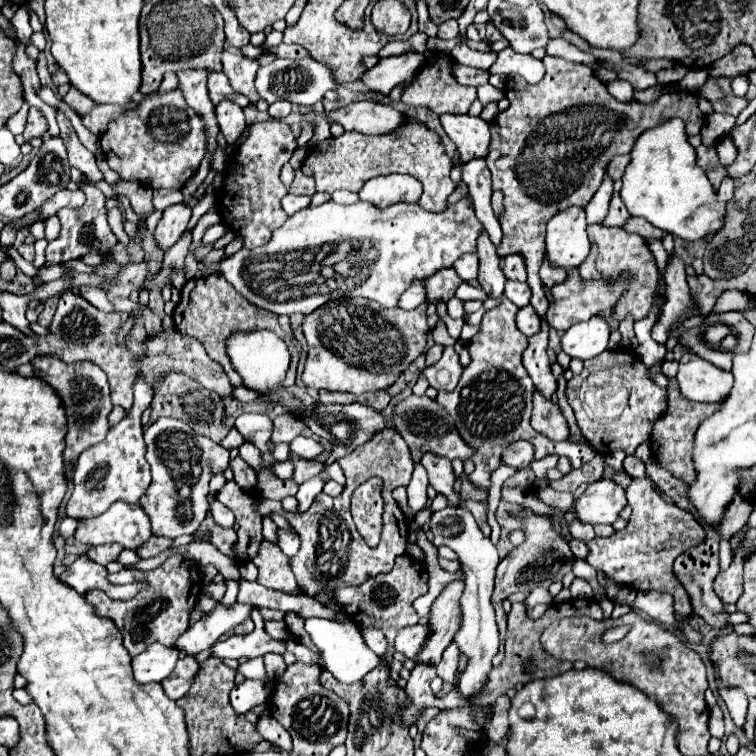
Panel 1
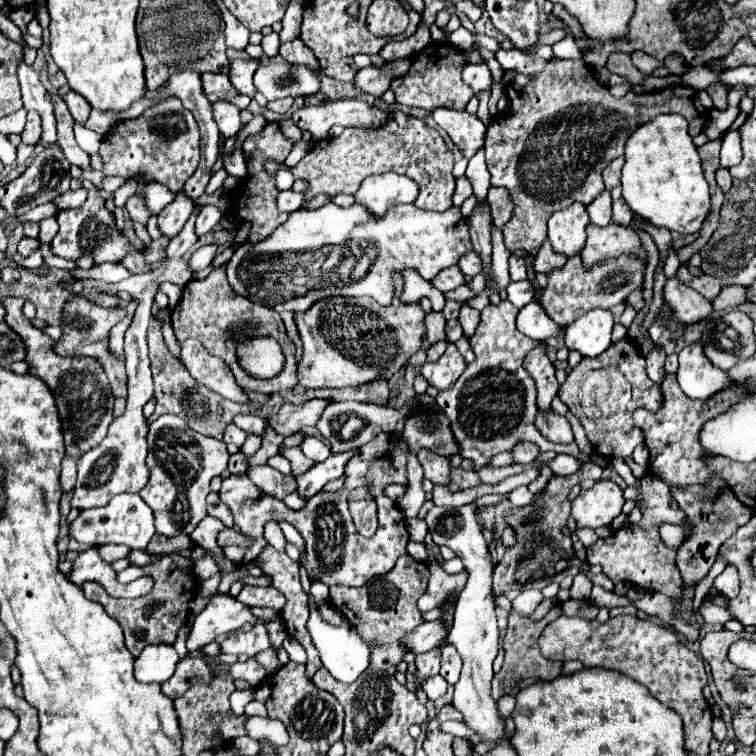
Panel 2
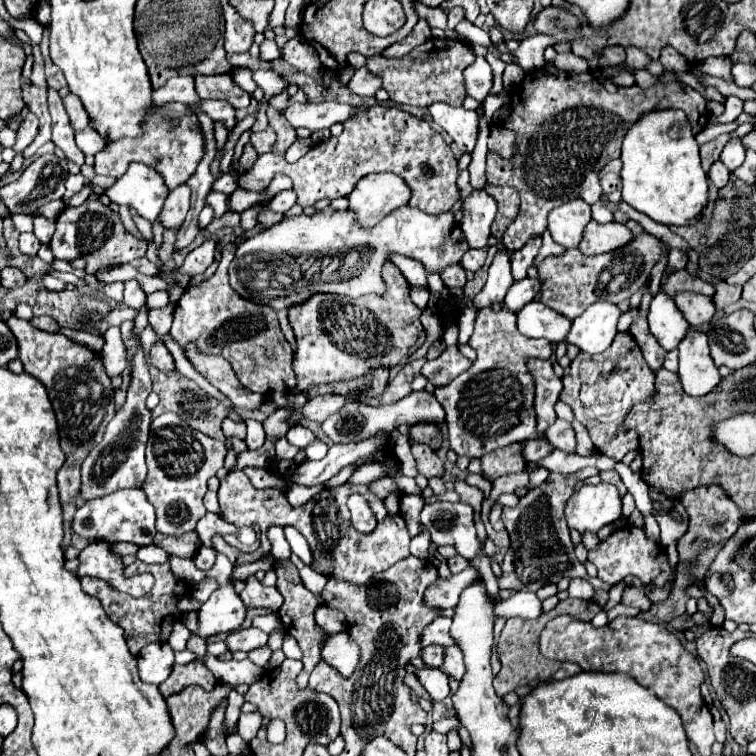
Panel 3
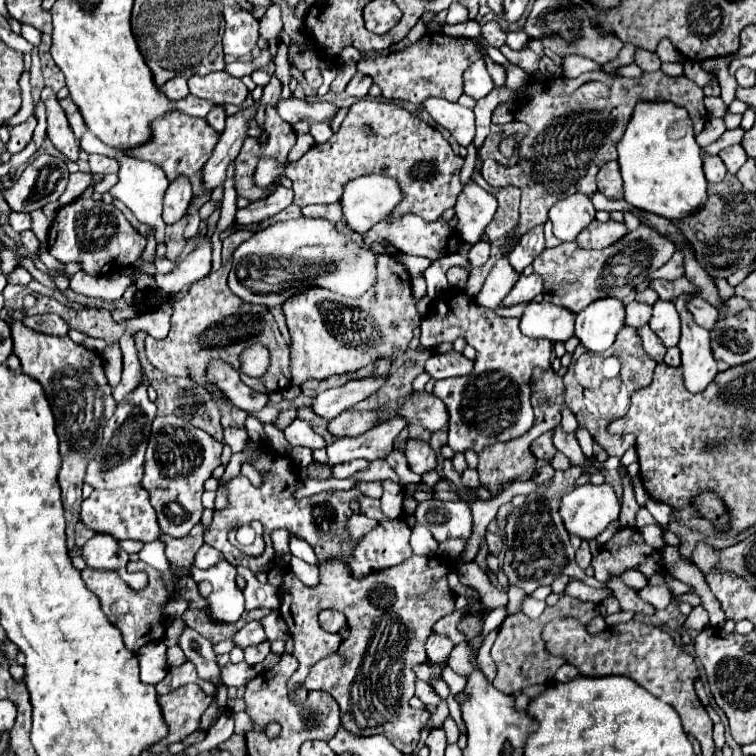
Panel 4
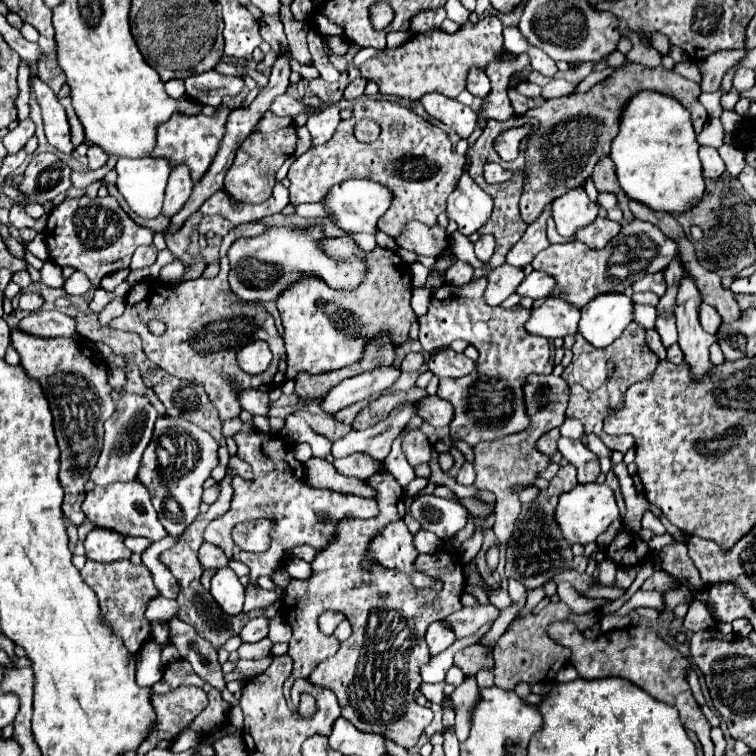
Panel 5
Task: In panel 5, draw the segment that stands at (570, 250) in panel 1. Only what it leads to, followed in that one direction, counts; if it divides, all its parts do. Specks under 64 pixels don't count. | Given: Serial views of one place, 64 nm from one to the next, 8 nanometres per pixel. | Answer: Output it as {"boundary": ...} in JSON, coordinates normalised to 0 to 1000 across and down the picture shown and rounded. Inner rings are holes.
{"boundary":[[[759,249],[751,259],[730,267],[730,288],[741,312],[759,312],[765,302],[778,299],[791,286],[791,272],[775,259],[772,249]]]}

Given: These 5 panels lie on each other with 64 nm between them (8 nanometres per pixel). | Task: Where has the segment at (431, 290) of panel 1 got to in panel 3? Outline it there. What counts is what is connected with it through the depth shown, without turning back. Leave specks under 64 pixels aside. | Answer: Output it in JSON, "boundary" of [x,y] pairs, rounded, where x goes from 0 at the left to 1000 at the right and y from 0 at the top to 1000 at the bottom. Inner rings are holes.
{"boundary":[[[603,349],[603,352],[593,352],[582,360],[582,370],[587,373],[590,381],[611,381],[616,376],[616,360]]]}

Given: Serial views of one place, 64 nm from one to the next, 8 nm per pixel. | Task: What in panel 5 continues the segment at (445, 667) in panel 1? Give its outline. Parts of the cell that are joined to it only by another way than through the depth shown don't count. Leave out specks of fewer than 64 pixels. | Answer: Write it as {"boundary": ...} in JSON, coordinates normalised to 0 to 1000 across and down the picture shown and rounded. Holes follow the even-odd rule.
{"boundary":[[[630,852],[630,854],[616,854],[608,862],[603,862],[601,881],[606,881],[616,894],[630,894],[630,889],[638,884],[653,884],[653,873],[651,873],[648,860]]]}

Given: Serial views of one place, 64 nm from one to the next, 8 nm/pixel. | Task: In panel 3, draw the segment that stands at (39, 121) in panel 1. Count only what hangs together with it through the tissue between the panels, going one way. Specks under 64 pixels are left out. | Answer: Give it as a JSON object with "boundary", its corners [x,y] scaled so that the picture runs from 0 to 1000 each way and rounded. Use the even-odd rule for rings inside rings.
{"boundary":[[[37,151],[34,159],[32,159],[32,164],[29,164],[26,172],[24,172],[24,185],[21,185],[21,190],[19,190],[19,198],[26,201],[26,198],[32,198],[34,193],[40,193],[42,185],[48,183],[48,175],[50,175],[50,156],[48,156],[45,151]]]}

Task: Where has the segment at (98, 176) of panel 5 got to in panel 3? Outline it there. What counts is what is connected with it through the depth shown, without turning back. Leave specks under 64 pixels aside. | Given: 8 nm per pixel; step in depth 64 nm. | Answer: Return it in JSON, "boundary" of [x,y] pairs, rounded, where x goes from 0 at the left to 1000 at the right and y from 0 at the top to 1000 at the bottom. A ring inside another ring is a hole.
{"boundary":[[[107,229],[91,230],[87,235],[87,254],[82,262],[85,267],[91,265],[101,254],[111,247],[112,235]]]}

